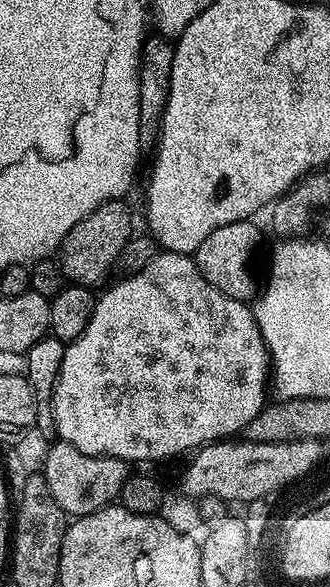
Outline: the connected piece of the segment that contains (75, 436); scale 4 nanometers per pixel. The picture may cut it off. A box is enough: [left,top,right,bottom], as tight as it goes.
[53,251,271,462]

